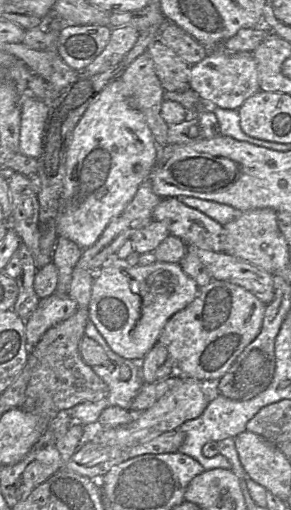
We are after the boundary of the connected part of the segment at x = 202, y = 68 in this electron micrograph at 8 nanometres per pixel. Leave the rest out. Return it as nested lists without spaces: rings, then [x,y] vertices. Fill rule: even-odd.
[[[210,52],[190,67],[190,88],[206,104],[222,109],[238,110],[242,104],[260,90],[257,65],[252,53],[221,54]]]

